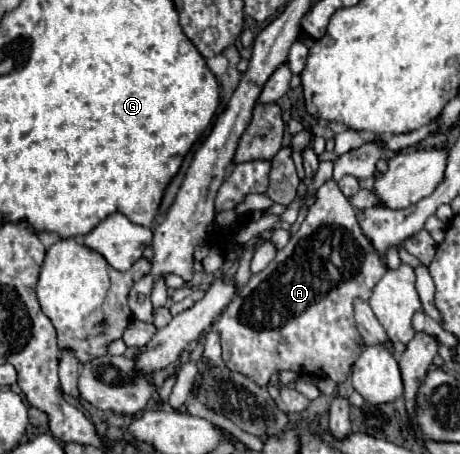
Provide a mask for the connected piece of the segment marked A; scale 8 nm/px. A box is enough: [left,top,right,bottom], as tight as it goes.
[213,180,387,386]

